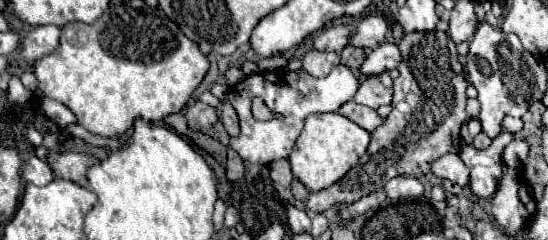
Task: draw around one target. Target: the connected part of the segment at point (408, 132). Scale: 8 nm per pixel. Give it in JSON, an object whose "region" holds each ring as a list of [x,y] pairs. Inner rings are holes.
{"region":[[[413,32],[405,34],[399,42],[401,50],[401,66],[399,66],[399,78],[393,84],[393,112],[387,116],[385,124],[377,128],[371,134],[371,144],[367,148],[367,154],[359,160],[359,166],[355,166],[345,180],[337,182],[321,192],[311,192],[307,206],[315,212],[323,212],[331,206],[351,204],[361,200],[363,196],[381,190],[389,178],[395,176],[423,176],[427,174],[427,166],[437,160],[443,154],[459,152],[461,150],[461,138],[459,128],[469,122],[469,114],[465,112],[467,102],[467,82],[463,76],[463,66],[459,62],[459,56],[455,52],[455,68],[451,66],[451,46],[449,36],[445,32]],[[417,82],[425,82],[425,96]],[[377,162],[377,186],[375,176],[371,168]]]}

